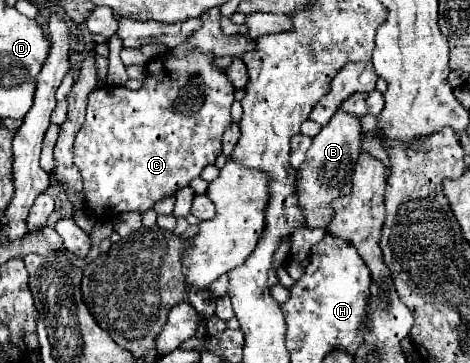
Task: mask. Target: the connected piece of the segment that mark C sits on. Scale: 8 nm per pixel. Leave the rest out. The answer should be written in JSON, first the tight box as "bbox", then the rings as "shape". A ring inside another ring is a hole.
{"bbox":[73,51,233,215],"shape":[[[171,51],[163,53],[155,59],[151,59],[147,63],[147,77],[143,81],[143,87],[139,91],[126,89],[124,86],[103,85],[101,89],[95,89],[89,97],[89,105],[87,105],[87,117],[85,123],[81,125],[81,129],[75,135],[75,145],[73,145],[73,161],[77,165],[77,169],[83,175],[83,195],[87,201],[87,207],[95,213],[95,215],[117,215],[117,213],[127,213],[127,211],[139,211],[145,213],[147,209],[151,209],[159,199],[173,195],[177,189],[187,187],[189,181],[193,177],[197,177],[203,167],[215,163],[217,155],[221,153],[221,137],[225,133],[225,129],[231,125],[231,103],[233,99],[233,85],[229,81],[229,77],[225,75],[225,69],[215,65],[215,57],[211,53],[203,53],[203,51],[191,51],[185,57],[177,57]]]}

